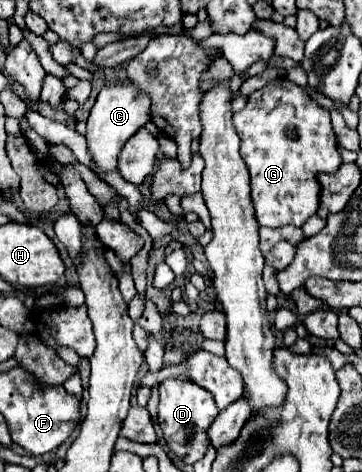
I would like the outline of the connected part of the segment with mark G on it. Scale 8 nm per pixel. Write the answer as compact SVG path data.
M277 78L271 80L261 90L255 90L241 112L233 114L233 124L241 140L240 153L249 168L251 200L255 208L256 219L260 226L277 228L277 226L297 226L301 228L309 216L317 214L321 184L317 180L319 172L335 172L341 164L337 152L335 132L331 128L331 114L327 108L321 108L305 88Z

